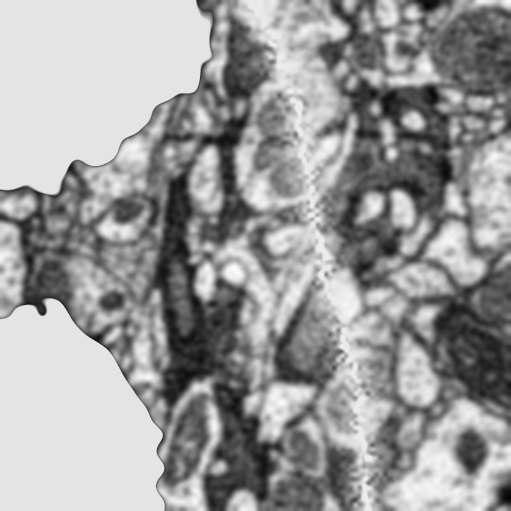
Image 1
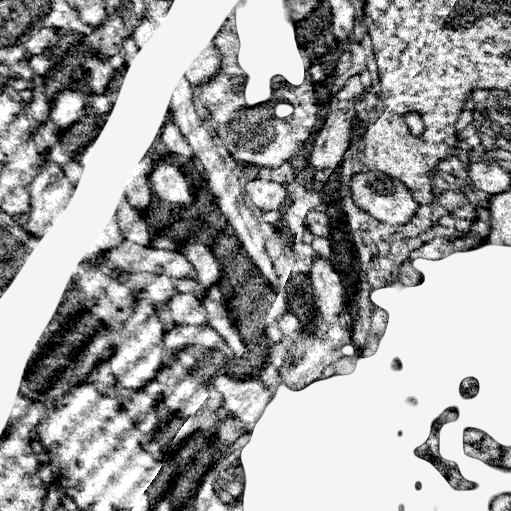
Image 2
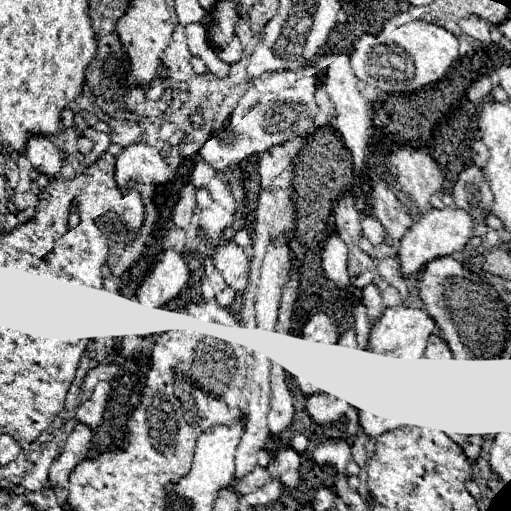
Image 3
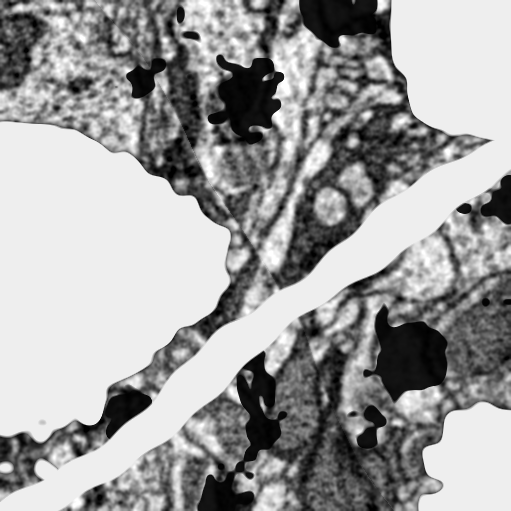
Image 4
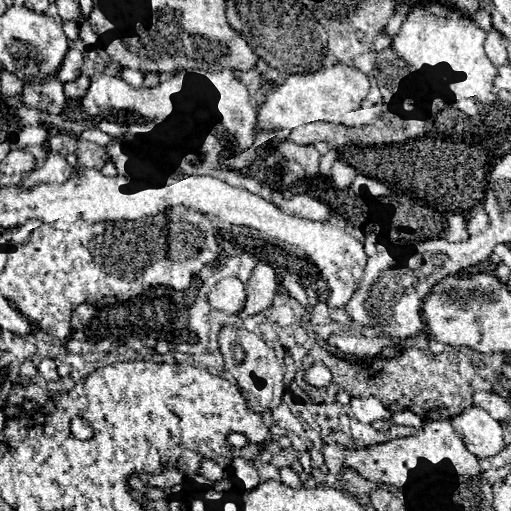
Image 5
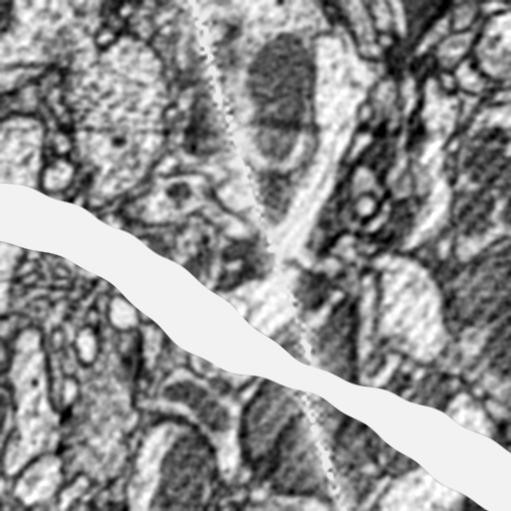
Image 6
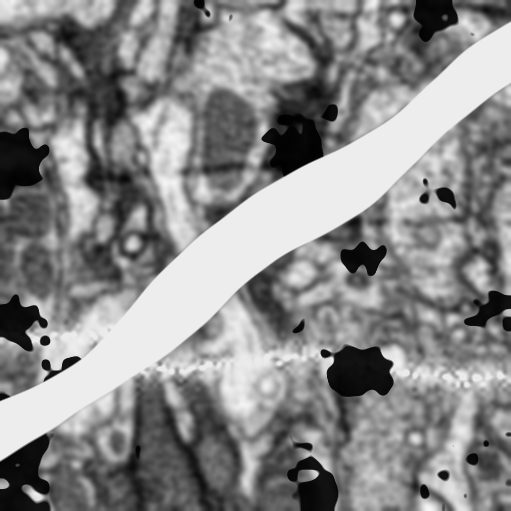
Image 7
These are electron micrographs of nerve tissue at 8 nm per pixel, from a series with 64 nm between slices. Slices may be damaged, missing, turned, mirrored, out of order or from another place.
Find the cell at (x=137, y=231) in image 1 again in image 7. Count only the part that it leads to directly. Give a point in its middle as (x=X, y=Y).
(x=340, y=282)

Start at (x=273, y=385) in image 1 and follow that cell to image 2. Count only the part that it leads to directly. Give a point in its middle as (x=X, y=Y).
(x=246, y=400)

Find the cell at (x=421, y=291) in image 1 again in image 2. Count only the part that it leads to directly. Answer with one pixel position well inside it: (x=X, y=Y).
(x=132, y=258)

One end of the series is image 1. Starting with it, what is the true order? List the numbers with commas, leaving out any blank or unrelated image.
1, 2, 3, 4, 5, 6, 7

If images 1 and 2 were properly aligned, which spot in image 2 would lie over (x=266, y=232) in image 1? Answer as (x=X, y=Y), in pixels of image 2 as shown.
(x=273, y=186)

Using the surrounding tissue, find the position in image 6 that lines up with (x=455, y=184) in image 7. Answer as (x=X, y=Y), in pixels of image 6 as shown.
(x=85, y=101)

